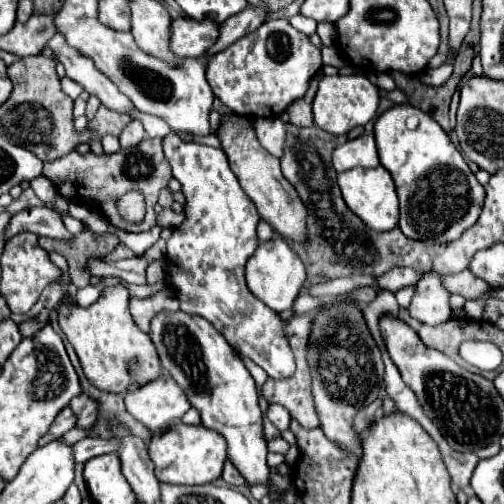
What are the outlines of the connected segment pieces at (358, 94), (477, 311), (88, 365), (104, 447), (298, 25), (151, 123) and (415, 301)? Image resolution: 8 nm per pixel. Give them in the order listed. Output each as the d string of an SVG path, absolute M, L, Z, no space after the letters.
M324 76L314 98L314 124L330 134L348 134L356 126L366 126L378 110L380 92L366 76Z
M467 300L464 304L466 316L470 319L481 320L486 300Z
M124 284L108 286L100 298L88 306L60 306L58 324L74 346L86 378L100 390L112 394L126 394L130 386L140 386L156 380L162 374L156 348L146 332L142 332L128 310L128 288Z
M82 438L76 444L72 444L72 456L74 462L88 462L90 458L110 454L118 450L118 440L102 440L102 438Z
M296 14L296 16L292 16L292 18L290 18L290 24L292 24L296 30L304 32L304 34L307 36L314 34L317 28L317 22L310 20L310 18L306 18L306 16L302 16L302 14Z
M135 107L130 111L132 118L139 119L149 138L163 138L168 135L172 130L167 123L157 116L138 112Z
M434 272L424 274L422 280L416 284L416 294L408 306L408 312L422 324L444 324L452 318L448 298L450 294L442 286L442 278Z

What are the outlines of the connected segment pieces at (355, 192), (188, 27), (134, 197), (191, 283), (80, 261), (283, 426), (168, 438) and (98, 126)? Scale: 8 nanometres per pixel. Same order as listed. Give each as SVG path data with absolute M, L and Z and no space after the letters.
M384 166L378 168L354 168L350 172L338 174L338 186L342 190L342 196L348 204L348 208L360 216L368 228L376 232L386 232L398 226L398 196L396 196L396 186L392 182L390 172Z
M176 18L170 24L170 50L178 58L198 58L202 56L218 38L218 24L214 20L192 20L192 18Z
M130 192L120 198L118 210L126 220L140 222L144 218L144 200L142 200L142 196L138 196L138 192Z
M166 136L164 154L186 196L186 220L168 238L166 254L168 286L176 290L180 310L204 316L226 336L238 354L252 358L270 378L292 376L294 356L282 332L284 322L274 310L258 302L244 282L244 264L258 248L256 226L260 216L254 202L240 188L220 148Z
M84 226L80 234L66 244L66 240L50 240L50 238L40 238L40 246L44 250L56 250L60 252L70 266L70 278L78 288L88 286L90 274L84 270L88 258L102 258L104 254L112 252L120 244L118 236L114 234L96 234L90 228Z
M270 404L268 406L268 410L266 410L266 416L268 416L268 420L282 432L282 430L288 430L288 424L290 424L290 414L282 408L282 406L274 406L274 404Z
M178 422L166 432L154 434L148 444L148 452L156 466L156 478L160 482L190 484L190 486L208 484L222 476L222 468L226 462L226 440L222 440L218 432L212 432L204 428L202 424L188 426L188 424Z
M104 104L98 108L94 120L90 122L90 128L94 128L100 136L104 134L114 134L114 136L120 136L122 128L130 122L132 118L130 116L122 116L122 112L114 112L110 108L106 108Z

